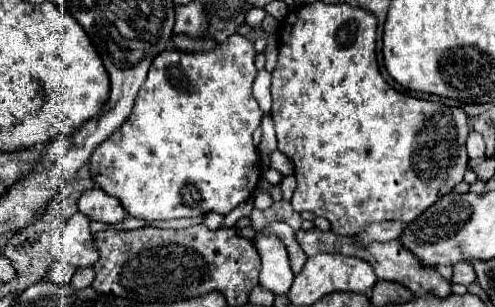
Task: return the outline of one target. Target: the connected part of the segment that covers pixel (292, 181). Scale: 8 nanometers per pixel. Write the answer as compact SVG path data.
M294 175L282 177L280 187L282 190L283 200L290 201L296 189L297 182Z

